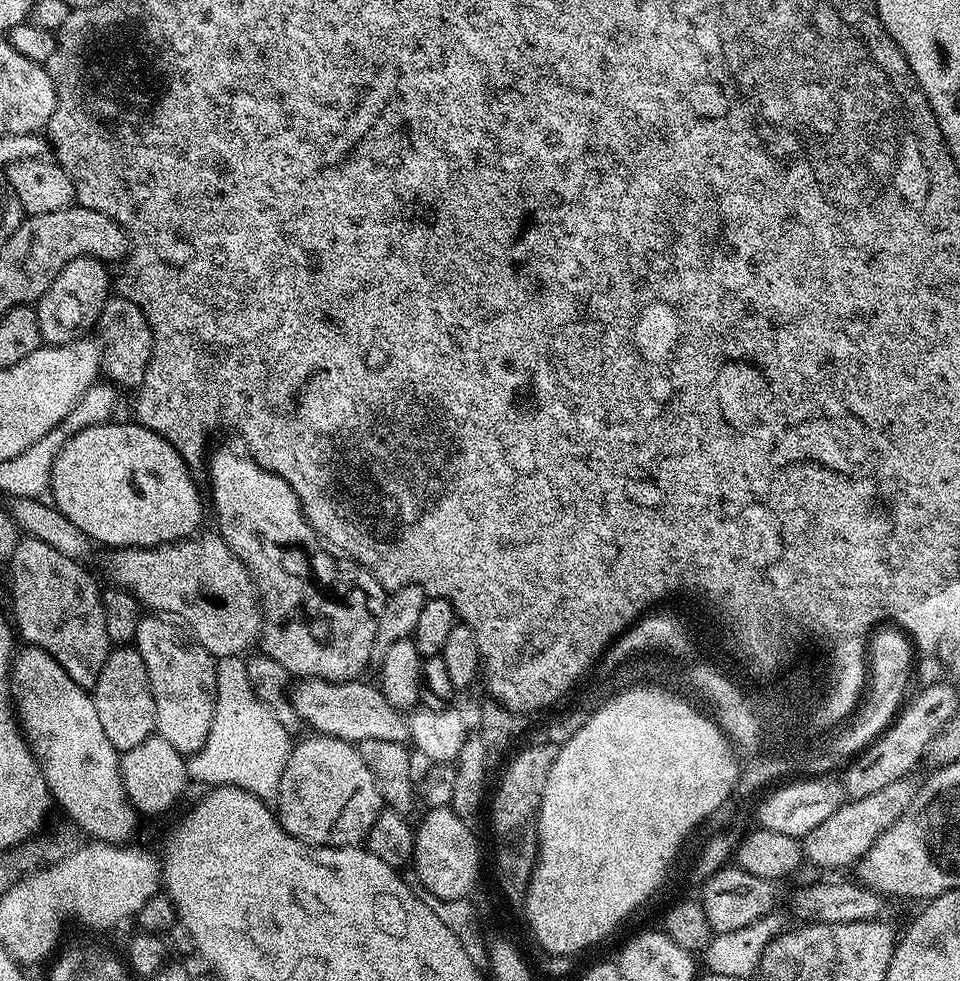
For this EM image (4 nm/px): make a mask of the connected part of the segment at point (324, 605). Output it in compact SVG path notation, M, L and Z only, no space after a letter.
M220 448L213 456L211 453L207 457L206 469L208 484L212 487L210 508L216 511L218 534L248 567L256 591L262 597L259 651L274 658L274 662L282 662L282 666L286 666L286 670L296 678L357 679L372 656L374 660L377 614L384 609L386 599L383 586L372 572L355 560L340 558L336 561L304 517L300 499L292 487L277 472L266 470L251 456L240 452Z

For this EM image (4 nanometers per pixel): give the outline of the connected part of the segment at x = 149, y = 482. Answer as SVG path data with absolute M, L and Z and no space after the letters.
M139 422L132 424L95 424L86 430L78 430L58 450L52 467L51 503L82 530L97 545L106 544L113 548L156 548L160 544L174 544L177 540L186 540L201 531L206 504L200 501L200 492L192 481L190 465L187 464L154 430Z

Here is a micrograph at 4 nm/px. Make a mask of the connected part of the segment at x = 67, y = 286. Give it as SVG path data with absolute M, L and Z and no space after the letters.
M83 256L74 258L74 262L67 264L62 274L54 278L50 290L46 290L46 294L35 305L38 330L42 330L45 345L72 344L87 337L91 333L88 331L91 328L93 331L99 325L104 304L114 288L113 277L112 280L108 277L108 268L105 261L96 260L93 256Z

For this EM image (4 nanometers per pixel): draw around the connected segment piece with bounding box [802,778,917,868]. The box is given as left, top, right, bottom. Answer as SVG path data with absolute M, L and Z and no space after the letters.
M908 778L890 782L890 786L882 786L882 790L877 790L875 794L866 794L866 798L843 803L836 813L803 838L802 847L807 863L812 863L816 868L848 868L851 864L853 867L867 854L870 846L876 844L884 831L905 819L917 790L917 785L911 782Z

